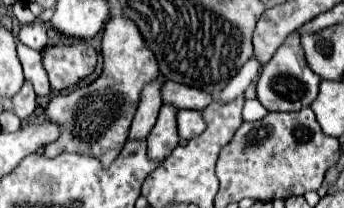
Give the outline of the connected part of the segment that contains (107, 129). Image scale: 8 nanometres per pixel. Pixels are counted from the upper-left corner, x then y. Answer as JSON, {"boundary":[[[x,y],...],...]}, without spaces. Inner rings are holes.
{"boundary":[[[111,17],[105,23],[101,53],[103,71],[93,83],[77,87],[69,93],[57,93],[49,99],[49,105],[45,107],[45,121],[59,125],[61,133],[53,143],[47,143],[43,147],[45,157],[79,153],[99,159],[103,169],[107,169],[121,153],[129,133],[129,125],[139,105],[141,89],[159,75],[159,69],[151,49],[145,45],[145,41],[141,41],[137,27],[133,27],[127,17]],[[67,107],[77,109],[69,111]]]}

